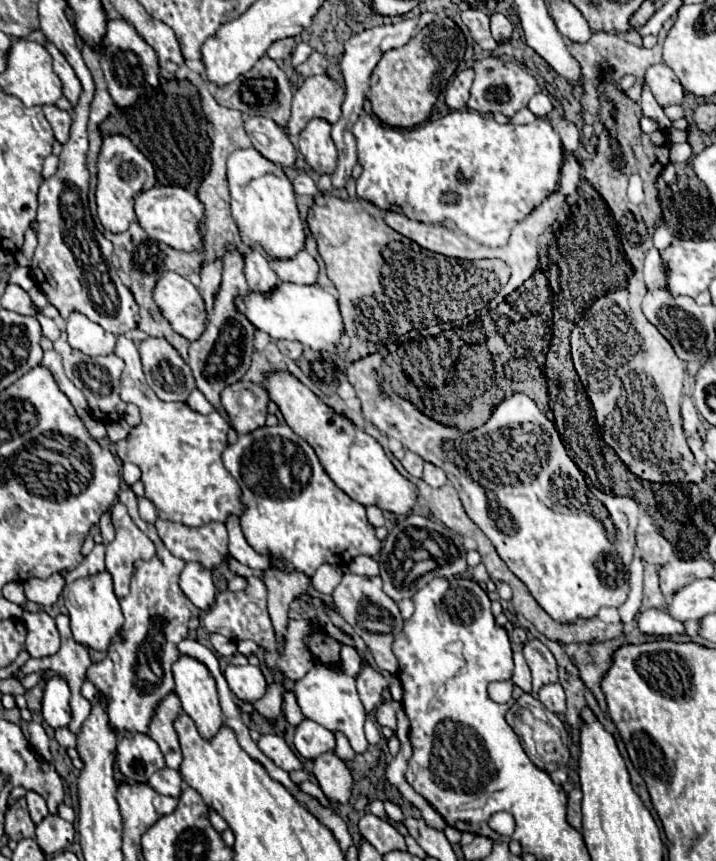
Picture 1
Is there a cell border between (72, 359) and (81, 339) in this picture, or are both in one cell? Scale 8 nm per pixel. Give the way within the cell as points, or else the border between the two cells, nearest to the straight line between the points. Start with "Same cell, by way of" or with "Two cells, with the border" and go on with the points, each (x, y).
Two cells, with the border (63, 330), (66, 331), (69, 344), (73, 348), (80, 350), (83, 354), (86, 354), (87, 356), (101, 357), (108, 356), (109, 354), (114, 353)

